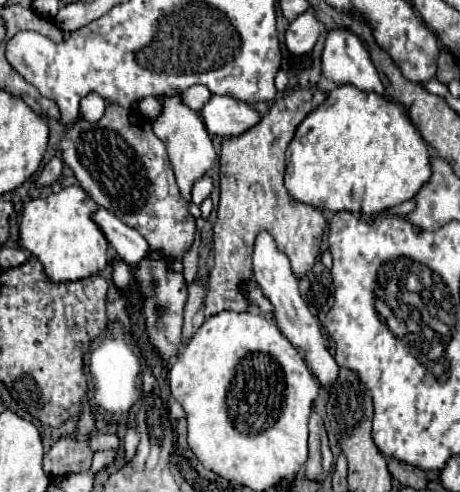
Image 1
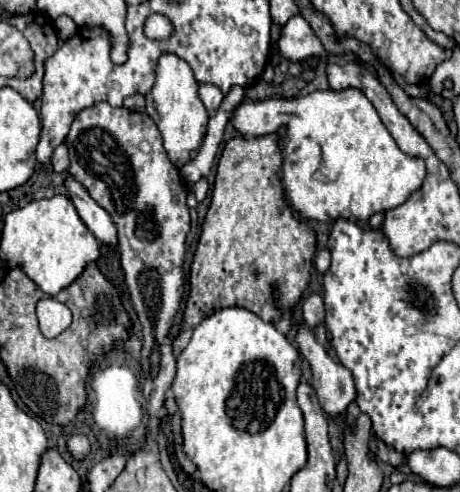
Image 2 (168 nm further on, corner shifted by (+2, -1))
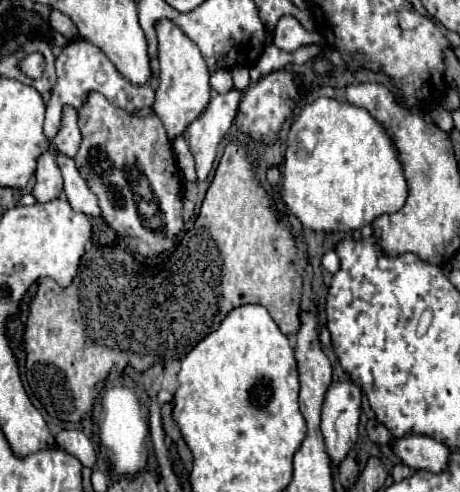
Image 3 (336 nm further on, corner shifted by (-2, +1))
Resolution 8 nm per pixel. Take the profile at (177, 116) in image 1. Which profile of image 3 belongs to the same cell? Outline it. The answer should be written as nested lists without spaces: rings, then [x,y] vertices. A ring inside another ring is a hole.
[[[160,21],[156,25],[158,35],[158,61],[160,61],[160,83],[156,89],[156,101],[152,105],[154,113],[160,117],[170,139],[182,135],[192,119],[196,119],[210,101],[210,71],[200,55],[200,49],[192,39],[188,39],[178,25],[172,21]]]

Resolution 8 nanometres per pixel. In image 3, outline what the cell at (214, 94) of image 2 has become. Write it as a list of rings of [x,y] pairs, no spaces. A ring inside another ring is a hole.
[[[220,69],[220,71],[214,71],[212,75],[210,75],[210,85],[212,85],[212,89],[216,91],[216,93],[226,93],[226,91],[230,91],[232,89],[232,73],[230,73],[230,69],[228,71],[224,71],[224,69]]]

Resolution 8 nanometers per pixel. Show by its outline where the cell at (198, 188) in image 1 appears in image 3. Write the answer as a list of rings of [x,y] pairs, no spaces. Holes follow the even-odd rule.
[[[232,67],[232,79],[234,79],[236,89],[246,89],[250,85],[250,77],[248,77],[246,67]]]

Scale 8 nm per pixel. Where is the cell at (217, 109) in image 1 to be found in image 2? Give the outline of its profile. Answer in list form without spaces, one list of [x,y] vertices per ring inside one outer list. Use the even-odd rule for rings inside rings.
[[[348,87],[342,91],[314,91],[292,101],[284,101],[284,98],[271,98],[256,103],[242,101],[232,109],[230,123],[240,135],[255,137],[286,127],[282,183],[292,207],[304,219],[336,221],[338,217],[344,217],[354,221],[368,220],[378,211],[388,211],[402,205],[408,195],[422,185],[426,175],[424,161],[400,151],[400,147],[380,121],[376,109],[360,89]]]

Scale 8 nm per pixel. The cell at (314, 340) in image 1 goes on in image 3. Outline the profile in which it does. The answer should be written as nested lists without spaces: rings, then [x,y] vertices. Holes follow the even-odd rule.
[[[334,381],[322,407],[322,435],[332,467],[344,461],[358,439],[362,391],[352,381]]]

